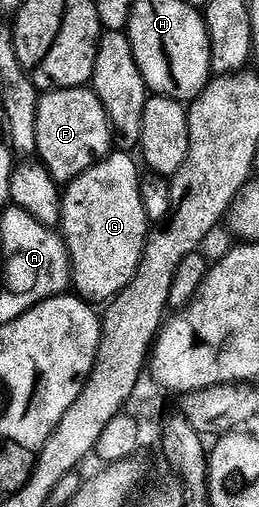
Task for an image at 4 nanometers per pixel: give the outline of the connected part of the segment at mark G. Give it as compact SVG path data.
M124 149L113 150L93 167L83 171L62 191L62 234L72 258L72 282L75 290L85 300L101 303L100 305L115 299L118 293L122 293L122 289L126 289L126 285L130 285L134 273L138 273L138 265L144 256L144 247L148 244L150 234L150 224L140 192L142 171L141 168L136 168L135 161L127 154L131 155Z

